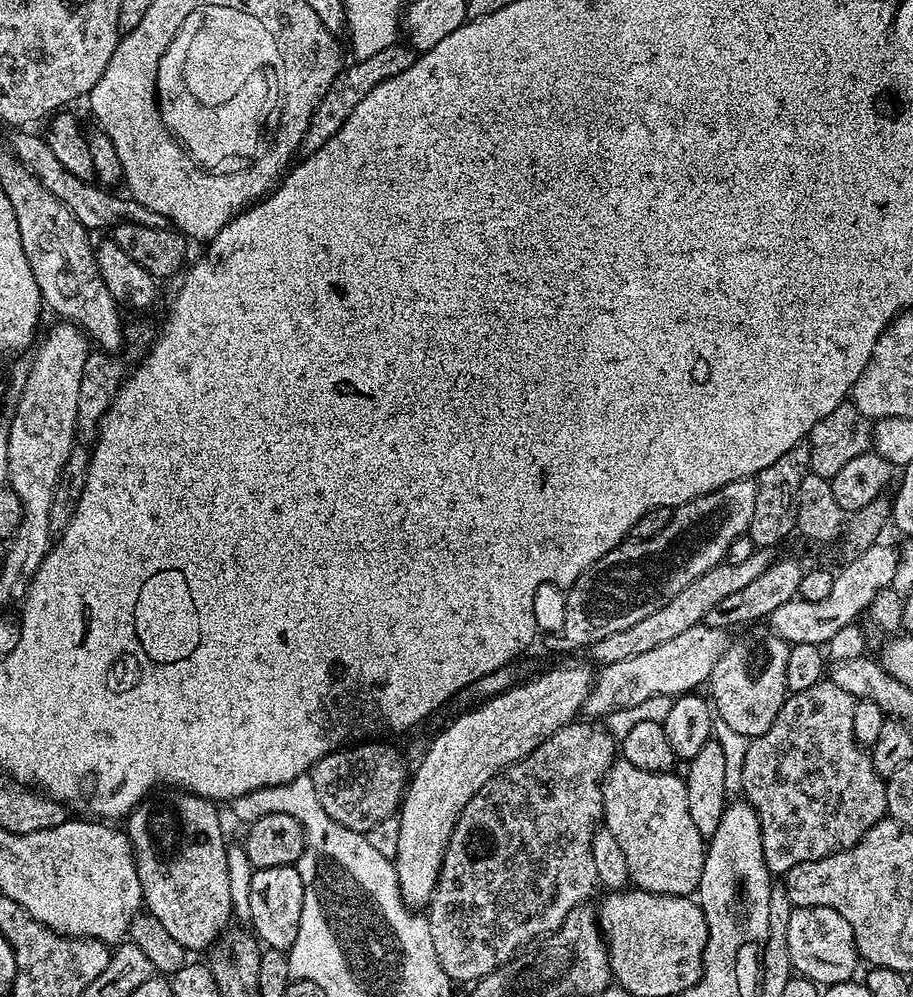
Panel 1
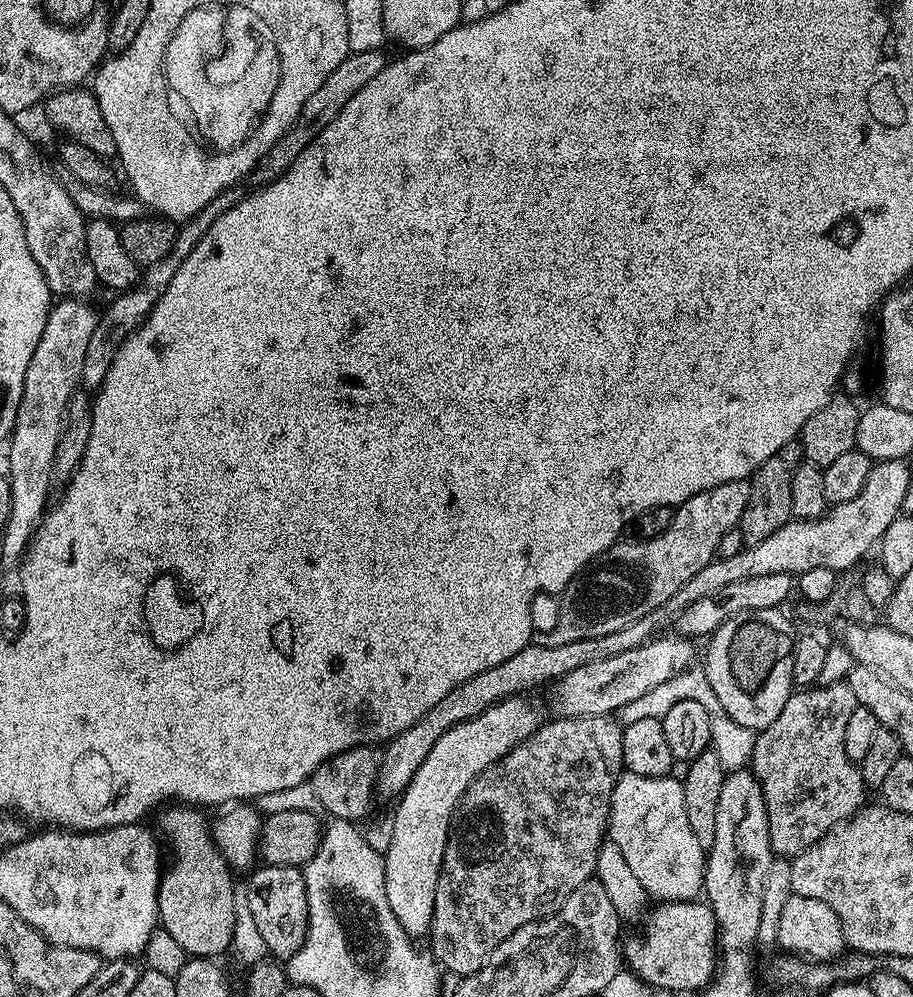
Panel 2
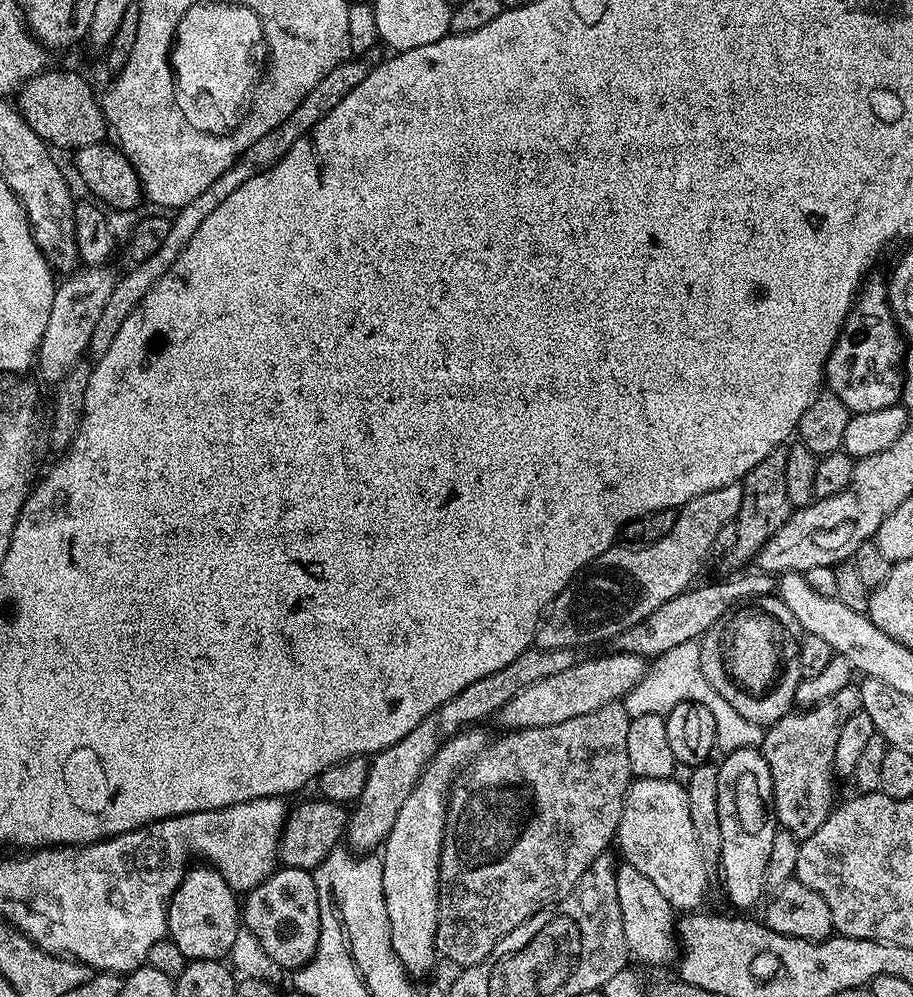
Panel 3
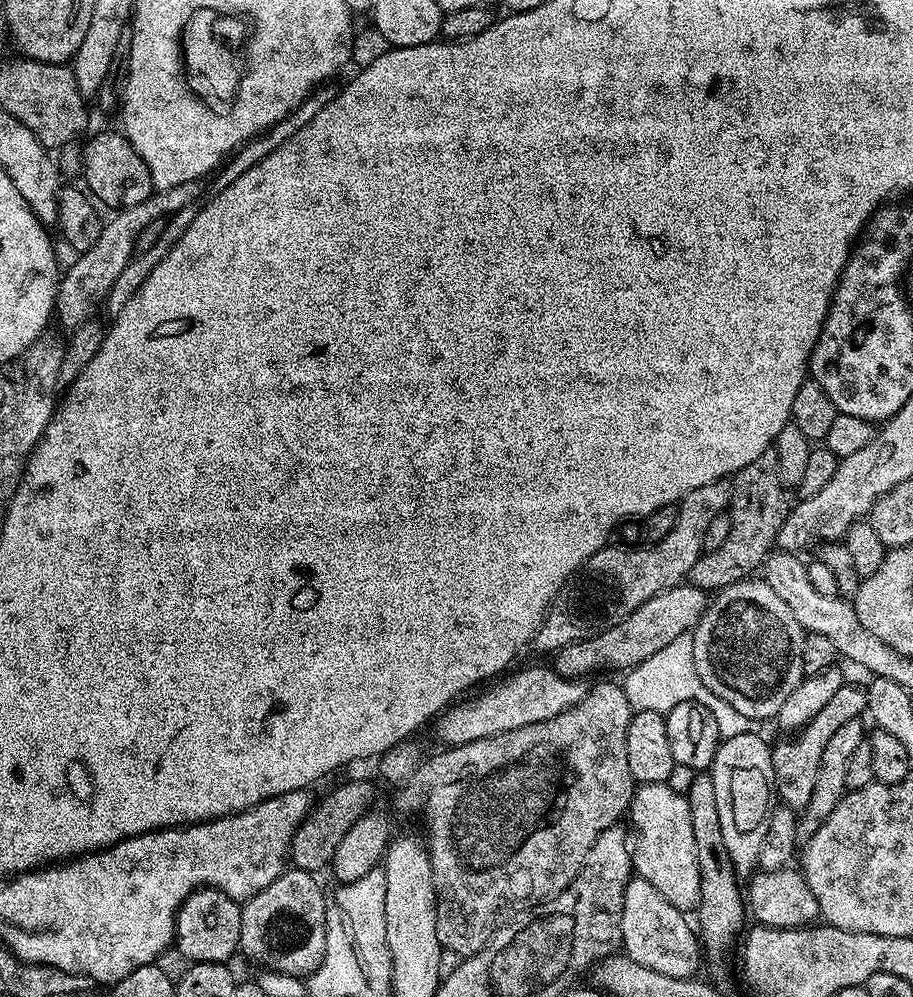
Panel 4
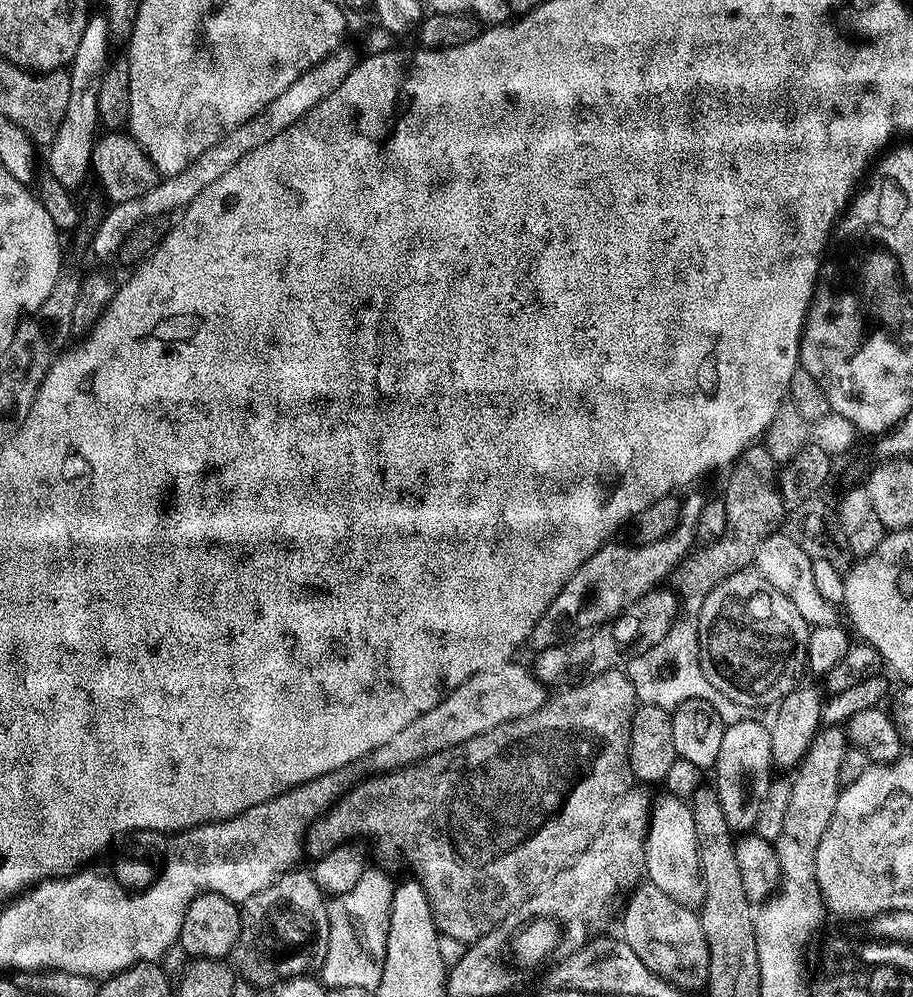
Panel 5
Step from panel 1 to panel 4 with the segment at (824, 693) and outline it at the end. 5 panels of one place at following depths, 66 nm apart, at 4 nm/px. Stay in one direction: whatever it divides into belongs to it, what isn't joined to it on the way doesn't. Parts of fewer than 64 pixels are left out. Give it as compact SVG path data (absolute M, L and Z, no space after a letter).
M852 682L845 683L843 688L810 718L810 722L804 728L799 729L798 734L791 739L780 740L771 745L772 761L774 762L774 778L776 779L775 795L780 796L785 805L793 810L803 810L808 807L810 798L814 794L814 782L818 778L818 770L822 766L822 754L826 751L826 742L830 742L838 729L846 722L855 720L865 715L868 707L868 693L863 687L855 688Z

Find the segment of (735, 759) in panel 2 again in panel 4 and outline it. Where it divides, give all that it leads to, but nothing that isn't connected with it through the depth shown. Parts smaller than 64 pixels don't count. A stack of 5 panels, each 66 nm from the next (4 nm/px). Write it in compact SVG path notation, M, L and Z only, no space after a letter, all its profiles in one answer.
M684 632L678 638L674 638L670 646L662 646L658 654L650 654L646 662L635 664L633 668L627 669L623 676L622 687L633 712L654 710L667 714L671 708L678 706L678 702L697 700L714 714L721 737L734 738L742 730L742 718L738 710L734 710L730 702L718 698L718 694L714 694L708 689L706 682L698 678L698 670L694 670L694 642L691 632Z

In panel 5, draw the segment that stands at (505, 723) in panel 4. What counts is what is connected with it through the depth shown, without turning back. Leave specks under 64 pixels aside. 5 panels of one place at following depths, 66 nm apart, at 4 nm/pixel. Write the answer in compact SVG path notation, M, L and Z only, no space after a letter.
M509 662L489 672L474 674L462 686L451 689L434 706L434 710L426 710L422 718L414 718L410 726L402 730L402 734L394 734L390 742L382 742L378 750L366 757L368 772L387 774L398 768L406 768L409 764L417 764L436 752L458 746L486 730L494 730L494 726L502 726L511 720L522 718L526 714L534 714L549 699L550 692L544 683L537 678L531 667L523 668L517 662Z

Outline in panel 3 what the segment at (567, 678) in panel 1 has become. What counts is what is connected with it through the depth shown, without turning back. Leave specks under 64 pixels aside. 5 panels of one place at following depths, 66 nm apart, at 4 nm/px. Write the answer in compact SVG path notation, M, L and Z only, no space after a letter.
M461 730L445 742L424 767L420 782L410 798L402 802L398 818L382 845L382 890L386 914L390 918L390 940L394 954L409 976L424 976L438 961L436 927L440 905L440 855L444 841L444 822L448 813L448 794L462 769L486 747L478 730Z

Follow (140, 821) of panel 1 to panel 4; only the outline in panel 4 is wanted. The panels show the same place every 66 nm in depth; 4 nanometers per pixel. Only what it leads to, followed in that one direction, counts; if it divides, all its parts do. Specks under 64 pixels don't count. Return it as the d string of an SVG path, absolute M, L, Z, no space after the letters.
M207 886L197 888L184 899L176 915L175 948L182 950L182 954L186 954L189 962L197 964L202 962L223 964L231 961L231 956L237 955L240 947L242 930L240 910L241 905L231 900L226 893Z

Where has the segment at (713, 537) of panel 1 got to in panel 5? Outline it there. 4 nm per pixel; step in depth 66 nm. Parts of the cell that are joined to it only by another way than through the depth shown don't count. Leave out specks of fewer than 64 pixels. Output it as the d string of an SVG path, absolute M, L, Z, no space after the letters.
M692 492L688 497L685 495L680 509L680 525L664 540L653 544L609 542L599 548L562 586L554 602L550 602L546 614L538 618L538 626L534 626L534 630L528 635L527 647L532 648L533 653L538 653L555 644L562 644L573 636L605 624L607 620L613 620L638 598L663 585L684 561L685 556L693 551L697 543L698 514L702 514L704 503L706 496L700 492Z

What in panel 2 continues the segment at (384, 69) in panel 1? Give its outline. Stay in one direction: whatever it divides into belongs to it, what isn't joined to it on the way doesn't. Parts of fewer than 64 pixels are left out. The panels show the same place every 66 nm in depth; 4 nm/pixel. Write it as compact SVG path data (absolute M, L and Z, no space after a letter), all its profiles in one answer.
M380 50L349 52L346 59L338 66L338 70L334 70L334 74L330 74L330 78L326 78L326 82L322 82L322 86L318 86L318 90L314 90L314 94L310 94L310 98L302 106L298 118L285 136L264 155L254 172L257 185L271 184L282 173L287 172L291 164L296 163L298 154L304 153L309 148L310 142L314 142L314 138L318 138L329 128L330 122L336 121L342 115L346 102L350 102L350 98L354 98L354 94L358 94L358 90L362 90L362 86L366 86L366 82L370 82L370 78L376 77L378 70L384 68L386 63L384 54Z

